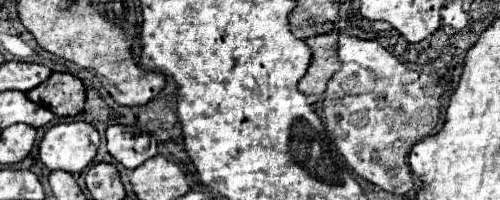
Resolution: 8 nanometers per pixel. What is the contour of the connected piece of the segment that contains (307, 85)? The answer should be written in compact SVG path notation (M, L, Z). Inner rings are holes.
M322 45L314 49L312 63L306 75L300 79L298 89L304 95L320 95L326 91L330 77L340 69L340 61L336 65L336 45Z

